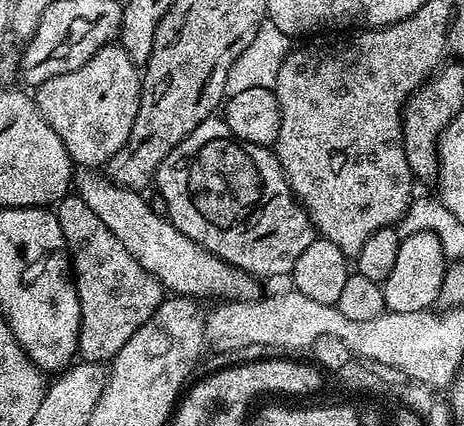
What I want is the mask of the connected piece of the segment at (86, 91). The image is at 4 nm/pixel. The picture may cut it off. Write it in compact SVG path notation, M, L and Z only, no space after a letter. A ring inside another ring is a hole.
M109 46L99 48L90 62L78 66L78 70L58 74L58 78L50 78L39 84L35 89L34 99L37 110L42 118L46 118L50 130L54 130L58 138L62 138L62 146L66 146L73 165L84 170L96 170L107 165L108 160L114 158L114 154L118 154L122 146L126 146L130 138L130 126L134 126L134 118L138 114L141 83L142 72L138 65L124 53L123 48Z

